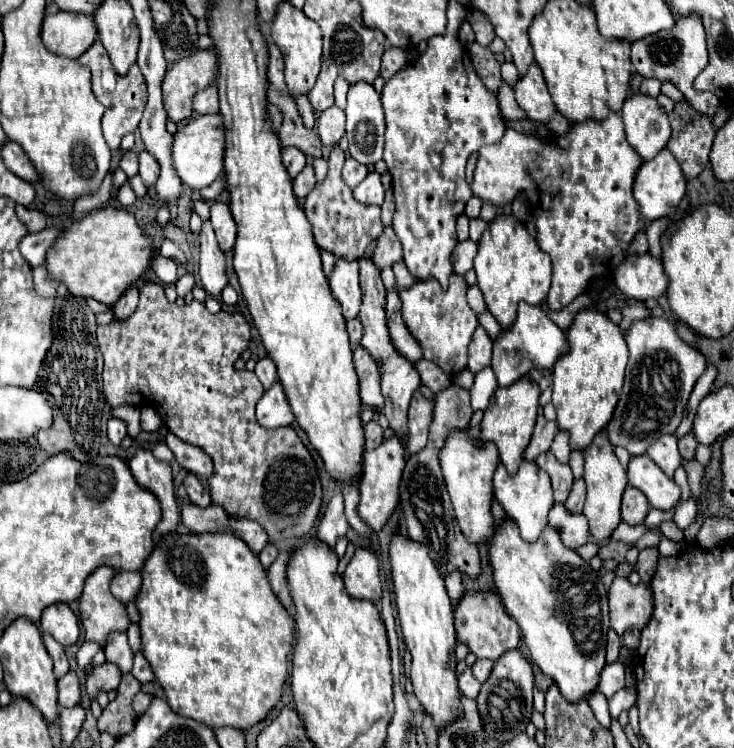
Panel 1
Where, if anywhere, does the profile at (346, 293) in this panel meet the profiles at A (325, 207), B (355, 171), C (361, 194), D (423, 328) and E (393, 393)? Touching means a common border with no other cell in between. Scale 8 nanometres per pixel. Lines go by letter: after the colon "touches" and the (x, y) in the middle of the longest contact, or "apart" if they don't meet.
A: touches (348, 259)
B: apart
C: apart
D: apart
E: touches (360, 288)

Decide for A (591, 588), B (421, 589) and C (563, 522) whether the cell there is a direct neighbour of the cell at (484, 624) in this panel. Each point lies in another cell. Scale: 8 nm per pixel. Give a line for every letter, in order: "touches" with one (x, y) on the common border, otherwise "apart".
A: touches (508, 616)
B: touches (454, 626)
C: apart

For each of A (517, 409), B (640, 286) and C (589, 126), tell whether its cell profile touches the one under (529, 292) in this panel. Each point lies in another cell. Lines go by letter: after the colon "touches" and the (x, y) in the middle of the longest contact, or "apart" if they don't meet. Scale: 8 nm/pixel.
A: apart
B: apart
C: touches (551, 264)

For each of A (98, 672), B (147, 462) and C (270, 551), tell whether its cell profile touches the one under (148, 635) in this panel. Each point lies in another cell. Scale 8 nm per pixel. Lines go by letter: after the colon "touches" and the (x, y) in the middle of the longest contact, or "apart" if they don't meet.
A: apart
B: touches (163, 534)
C: touches (261, 563)

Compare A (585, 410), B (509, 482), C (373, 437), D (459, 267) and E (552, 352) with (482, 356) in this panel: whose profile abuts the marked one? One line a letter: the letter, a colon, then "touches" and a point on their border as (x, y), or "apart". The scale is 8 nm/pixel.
A: apart
B: apart
C: apart
D: apart
E: touches (491, 353)

